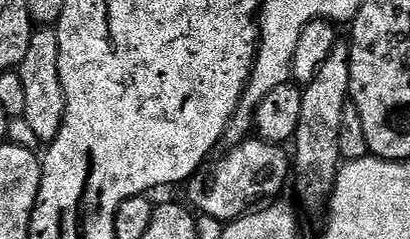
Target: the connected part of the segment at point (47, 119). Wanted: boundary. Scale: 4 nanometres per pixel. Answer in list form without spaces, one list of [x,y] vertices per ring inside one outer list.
[[[35,29],[32,44],[28,44],[28,56],[24,56],[22,65],[16,72],[20,80],[24,80],[26,96],[22,118],[27,128],[30,129],[31,136],[43,144],[54,142],[64,124],[64,112],[66,111],[64,84],[60,80],[60,44],[57,29]]]

